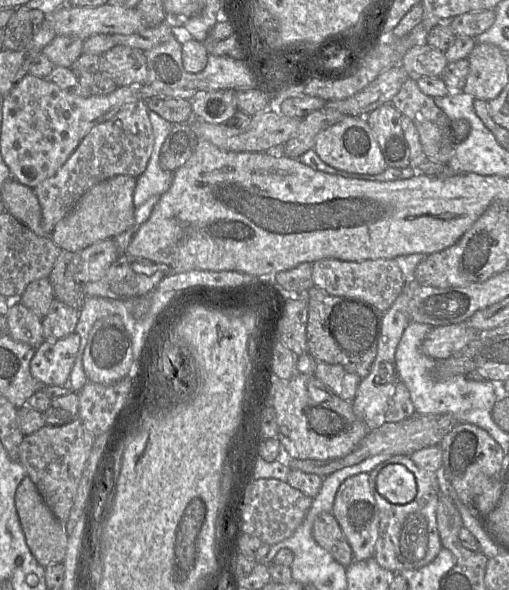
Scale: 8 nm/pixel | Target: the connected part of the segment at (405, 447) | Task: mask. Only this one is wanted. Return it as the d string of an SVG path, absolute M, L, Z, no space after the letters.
M415 413L407 419L395 423L383 423L380 427L370 430L360 444L344 457L332 460L300 460L294 458L285 460L290 469L326 477L335 471L356 465L367 458L379 454L410 456L418 450L440 445L444 436L457 424L458 421L452 414L423 415Z

